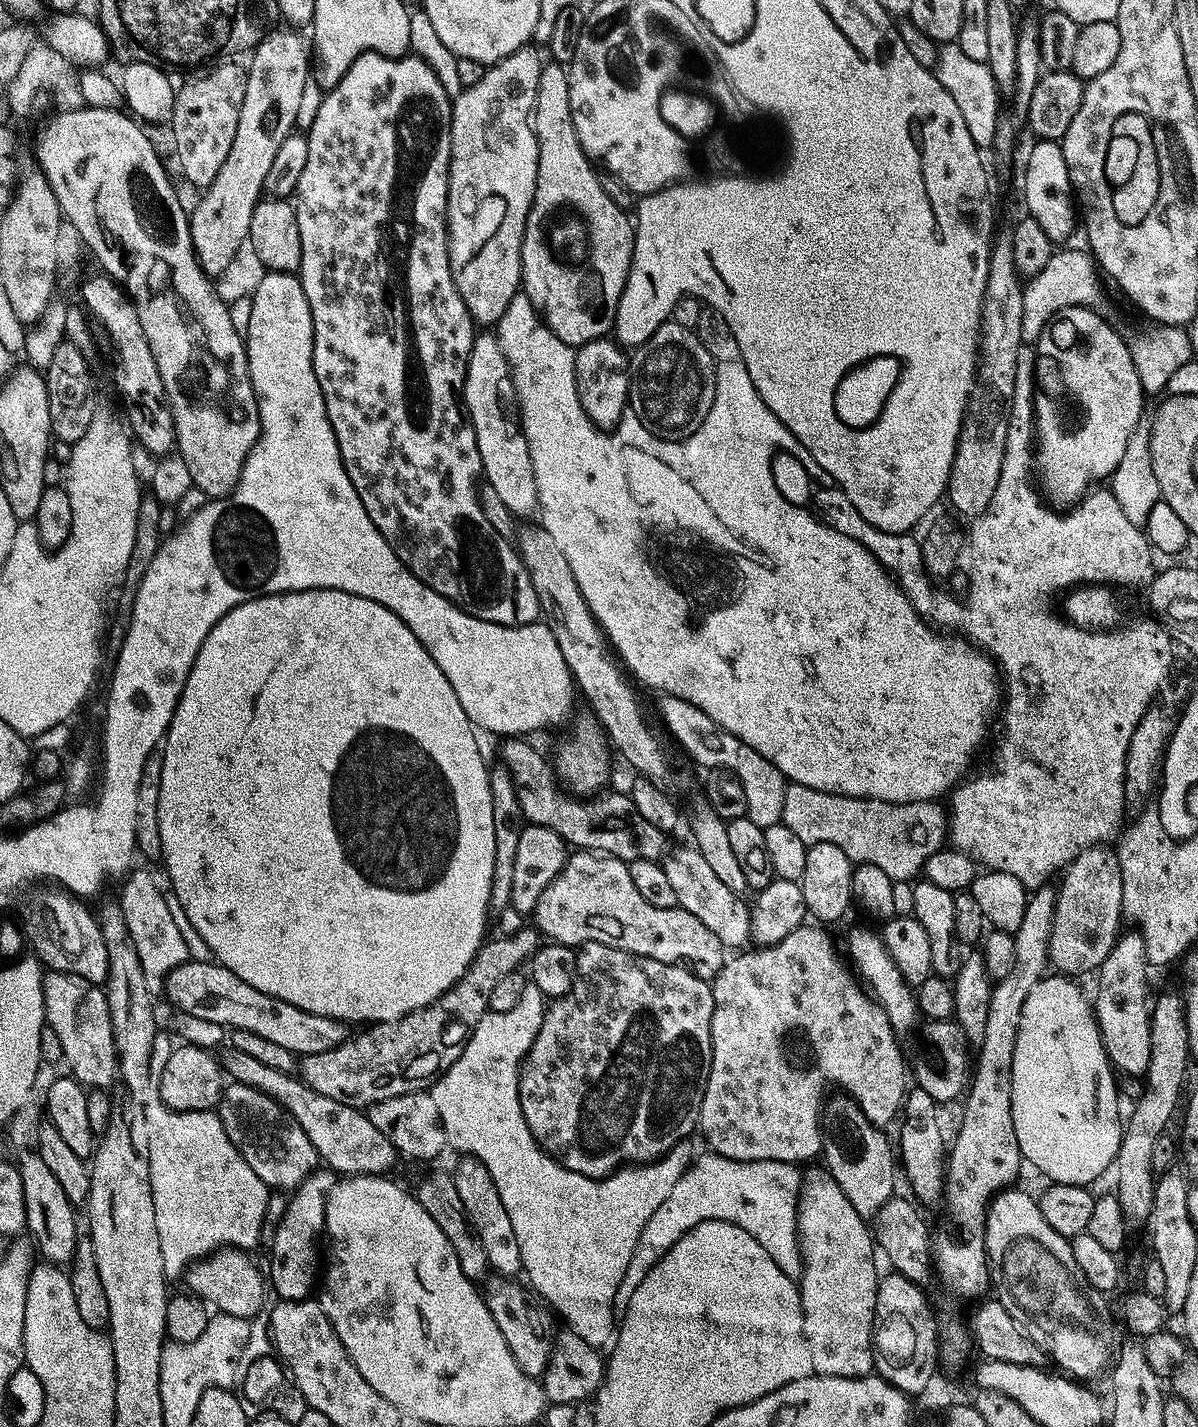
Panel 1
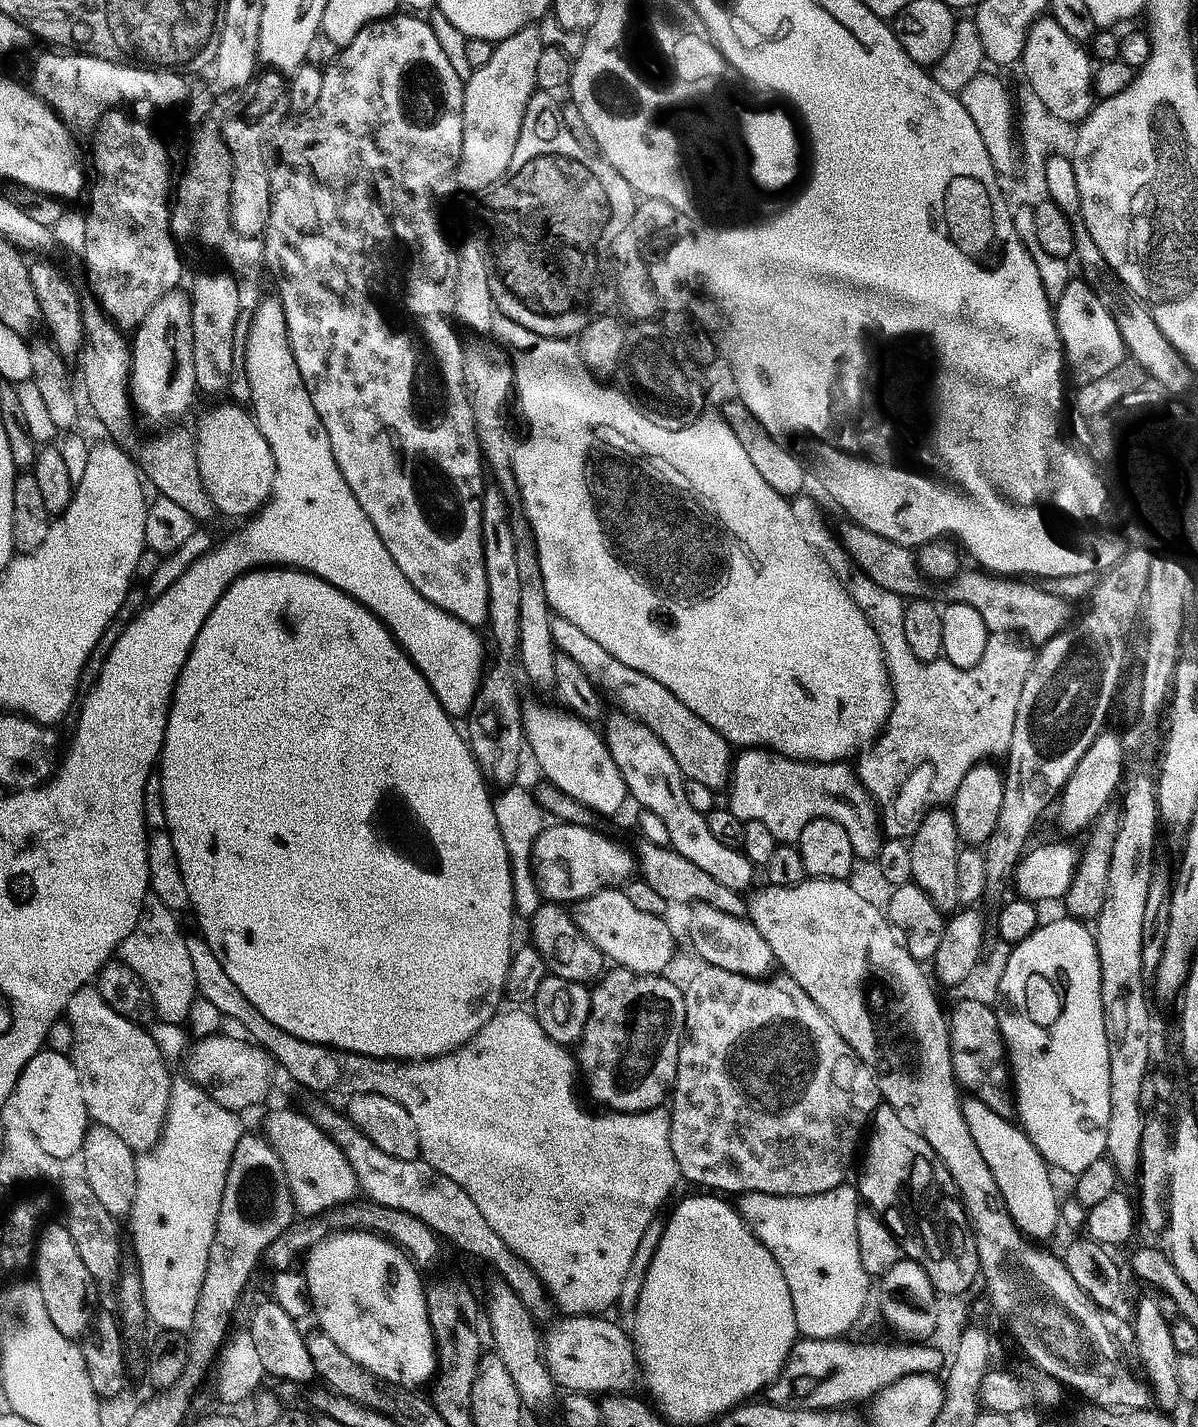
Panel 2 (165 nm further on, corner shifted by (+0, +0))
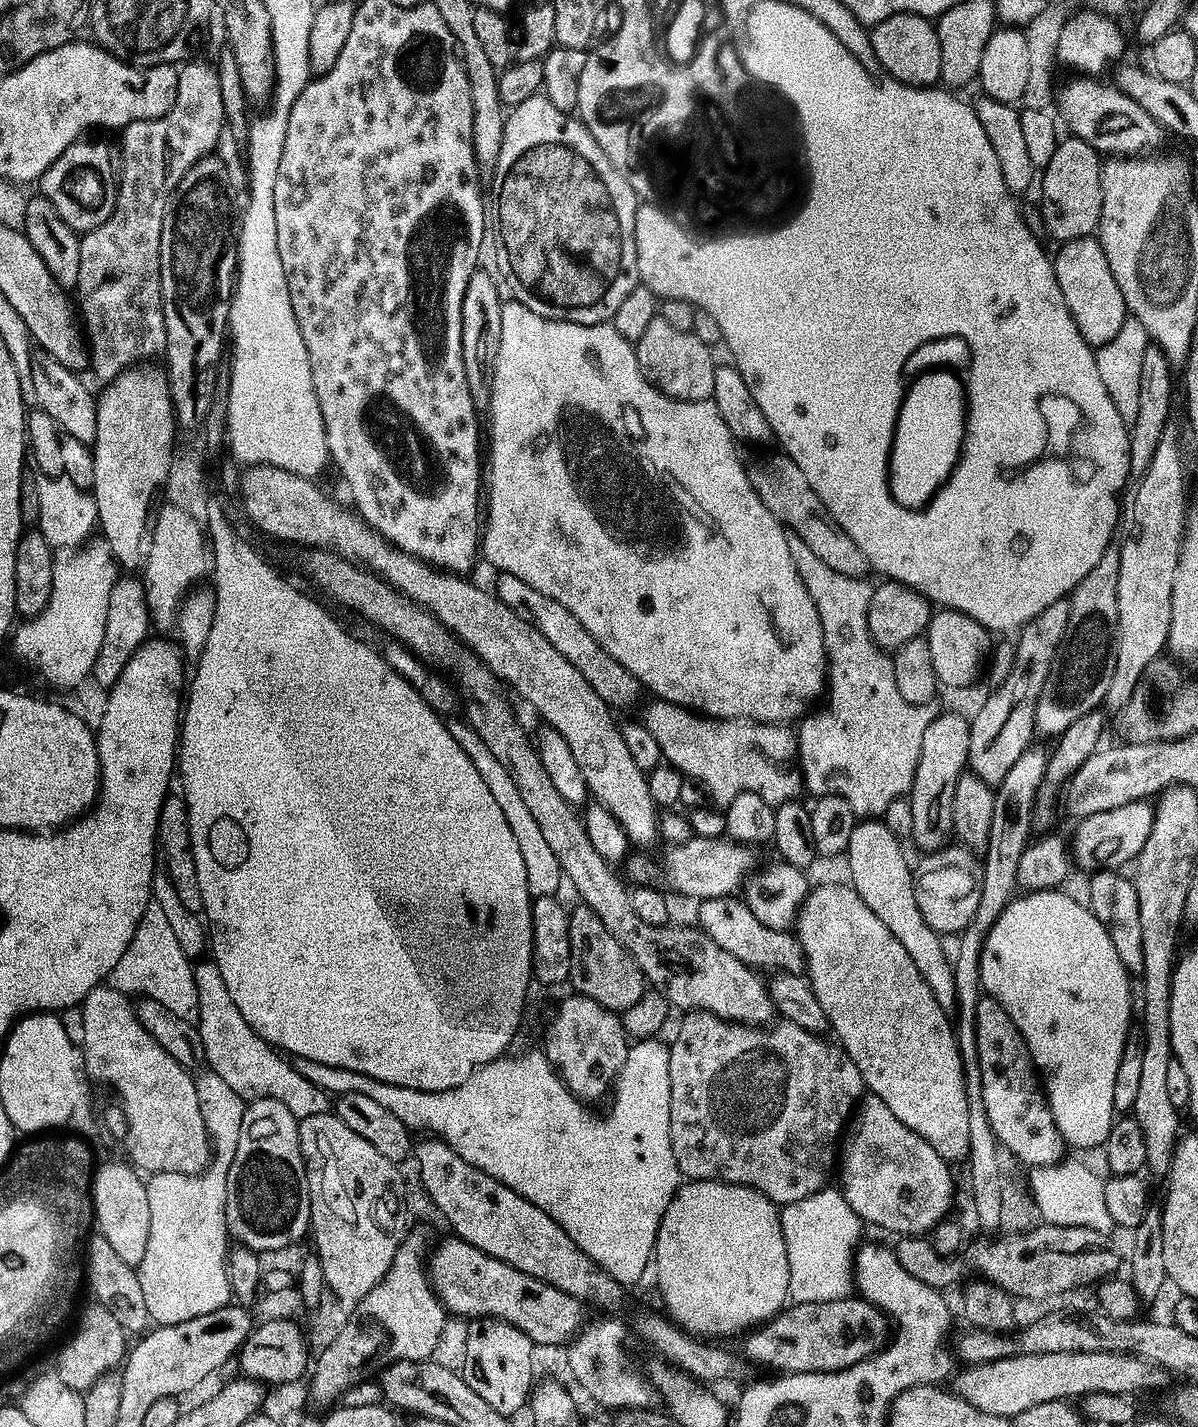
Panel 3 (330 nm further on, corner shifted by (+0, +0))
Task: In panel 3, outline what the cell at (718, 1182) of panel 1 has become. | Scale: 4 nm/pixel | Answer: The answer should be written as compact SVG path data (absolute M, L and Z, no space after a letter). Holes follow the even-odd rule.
M825 1188L807 1201L787 1204L781 1209L781 1224L790 1264L791 1303L818 1305L847 1299L854 1290L853 1262L864 1224L843 1193Z

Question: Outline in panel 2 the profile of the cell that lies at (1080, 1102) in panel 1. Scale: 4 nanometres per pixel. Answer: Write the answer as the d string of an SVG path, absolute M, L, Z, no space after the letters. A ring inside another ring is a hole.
M1079 919L1056 920L1053 924L1041 923L1036 931L1029 932L1024 940L1013 947L1007 959L1005 973L1002 974L998 1015L1004 1046L1008 1050L1010 1076L1014 1081L1014 1099L1018 1124L1023 1132L1032 1140L1034 1146L1041 1152L1042 1158L1051 1167L1061 1167L1079 1174L1090 1170L1094 1162L1105 1159L1108 1150L1108 1131L1110 1130L1110 1046L1106 1038L1106 1022L1104 1021L1104 1003L1102 1002L1102 962L1098 954L1096 937L1091 927L1085 926Z

